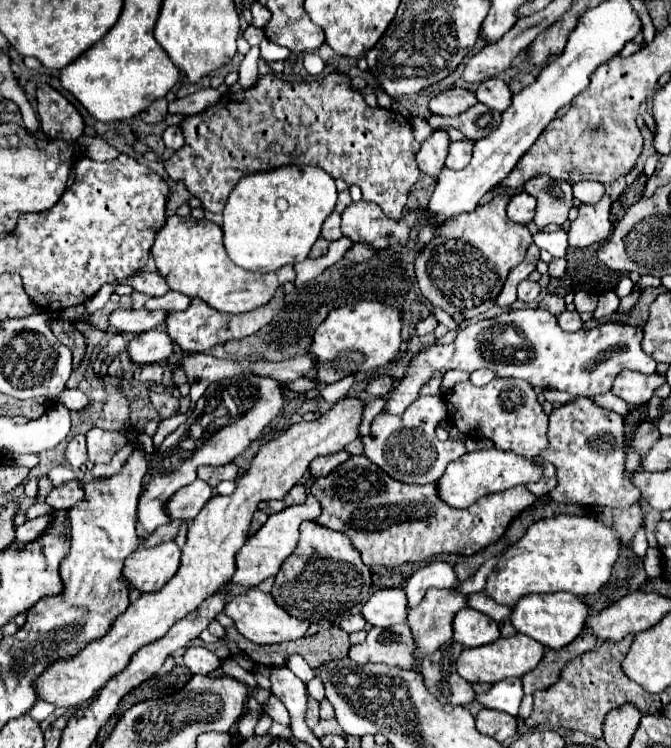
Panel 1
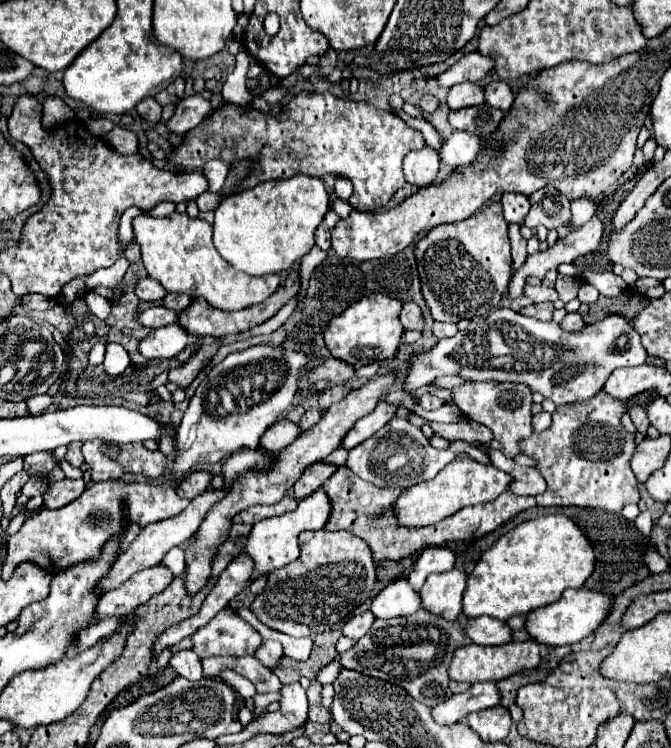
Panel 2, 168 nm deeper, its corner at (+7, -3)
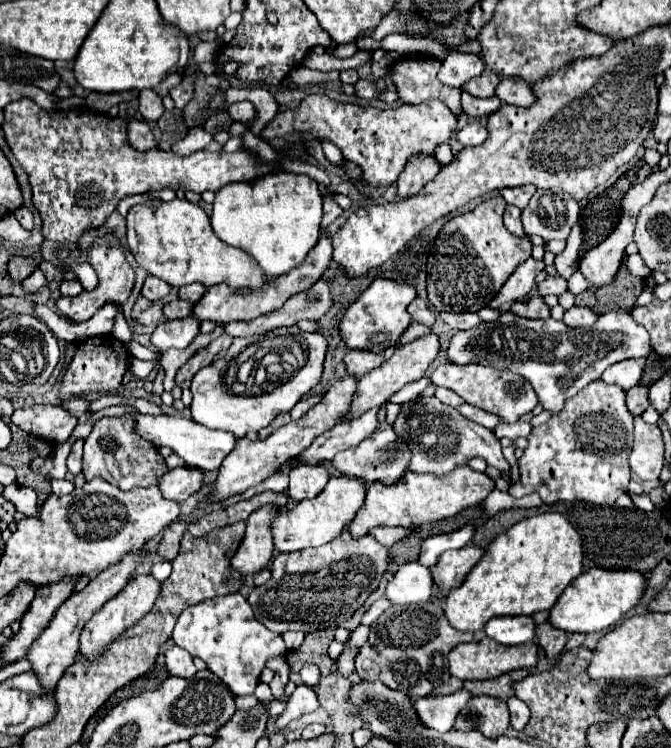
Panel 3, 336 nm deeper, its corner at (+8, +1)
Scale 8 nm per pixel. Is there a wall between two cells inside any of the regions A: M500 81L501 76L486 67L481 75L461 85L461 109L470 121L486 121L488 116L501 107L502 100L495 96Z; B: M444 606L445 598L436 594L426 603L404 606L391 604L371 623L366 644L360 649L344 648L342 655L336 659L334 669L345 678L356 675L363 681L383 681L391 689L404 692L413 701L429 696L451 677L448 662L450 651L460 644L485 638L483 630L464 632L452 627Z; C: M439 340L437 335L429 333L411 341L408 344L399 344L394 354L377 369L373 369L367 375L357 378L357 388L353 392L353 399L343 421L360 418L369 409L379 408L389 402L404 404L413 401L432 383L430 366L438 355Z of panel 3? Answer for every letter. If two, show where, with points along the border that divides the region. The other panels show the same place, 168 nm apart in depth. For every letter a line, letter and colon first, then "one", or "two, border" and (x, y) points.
A: two, border (463, 92), (467, 91), (479, 97), (494, 96)
B: two, border (359, 649), (353, 659), (356, 674)
C: two, border (428, 373), (425, 373), (418, 379), (411, 380), (400, 388), (390, 398), (391, 401)

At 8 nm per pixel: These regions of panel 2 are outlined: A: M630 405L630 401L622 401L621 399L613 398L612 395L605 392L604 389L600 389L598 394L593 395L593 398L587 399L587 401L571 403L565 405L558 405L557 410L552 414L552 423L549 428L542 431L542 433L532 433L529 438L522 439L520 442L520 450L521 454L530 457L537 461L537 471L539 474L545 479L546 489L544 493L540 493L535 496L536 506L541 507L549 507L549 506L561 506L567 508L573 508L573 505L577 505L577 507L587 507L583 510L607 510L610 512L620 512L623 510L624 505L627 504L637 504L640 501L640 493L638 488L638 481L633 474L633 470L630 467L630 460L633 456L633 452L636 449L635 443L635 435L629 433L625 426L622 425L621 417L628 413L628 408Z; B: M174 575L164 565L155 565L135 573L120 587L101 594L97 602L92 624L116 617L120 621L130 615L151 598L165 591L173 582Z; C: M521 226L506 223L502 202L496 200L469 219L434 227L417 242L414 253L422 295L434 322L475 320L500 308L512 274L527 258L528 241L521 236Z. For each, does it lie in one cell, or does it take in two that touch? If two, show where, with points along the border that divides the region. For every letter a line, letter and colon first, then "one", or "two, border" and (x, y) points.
A: one
B: one
C: two, border (508, 224), (507, 235), (513, 272)

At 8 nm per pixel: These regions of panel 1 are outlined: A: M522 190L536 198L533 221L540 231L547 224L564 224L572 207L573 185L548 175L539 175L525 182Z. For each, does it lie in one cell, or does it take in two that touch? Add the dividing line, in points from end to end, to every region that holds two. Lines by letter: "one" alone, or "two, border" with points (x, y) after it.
A: one

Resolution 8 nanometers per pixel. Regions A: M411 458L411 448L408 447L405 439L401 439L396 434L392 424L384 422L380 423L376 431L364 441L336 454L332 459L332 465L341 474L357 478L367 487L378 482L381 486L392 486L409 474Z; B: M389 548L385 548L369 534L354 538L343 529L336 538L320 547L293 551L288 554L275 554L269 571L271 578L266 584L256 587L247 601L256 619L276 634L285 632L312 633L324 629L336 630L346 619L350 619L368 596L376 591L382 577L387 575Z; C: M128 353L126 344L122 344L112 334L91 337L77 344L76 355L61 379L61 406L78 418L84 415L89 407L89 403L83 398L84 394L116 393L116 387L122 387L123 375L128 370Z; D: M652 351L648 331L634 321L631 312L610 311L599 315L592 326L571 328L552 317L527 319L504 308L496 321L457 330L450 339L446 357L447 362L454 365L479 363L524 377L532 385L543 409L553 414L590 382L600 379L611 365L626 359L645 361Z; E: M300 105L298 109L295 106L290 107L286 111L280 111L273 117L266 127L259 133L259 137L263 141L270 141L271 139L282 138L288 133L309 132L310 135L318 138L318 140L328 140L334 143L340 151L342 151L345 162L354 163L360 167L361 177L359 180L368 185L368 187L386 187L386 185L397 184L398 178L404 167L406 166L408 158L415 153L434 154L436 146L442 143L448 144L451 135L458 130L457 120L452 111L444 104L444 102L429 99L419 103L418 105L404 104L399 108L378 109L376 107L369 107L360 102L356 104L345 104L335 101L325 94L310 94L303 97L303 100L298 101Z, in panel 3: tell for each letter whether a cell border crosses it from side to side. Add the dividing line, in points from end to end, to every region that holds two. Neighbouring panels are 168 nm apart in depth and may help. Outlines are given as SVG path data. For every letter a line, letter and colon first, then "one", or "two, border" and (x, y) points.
A: one
B: one
C: one
D: one
E: one

